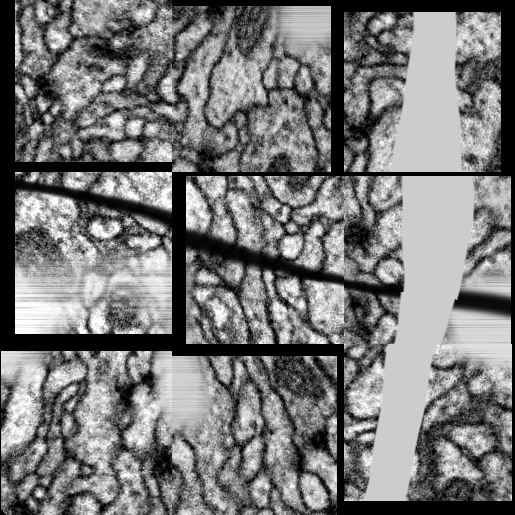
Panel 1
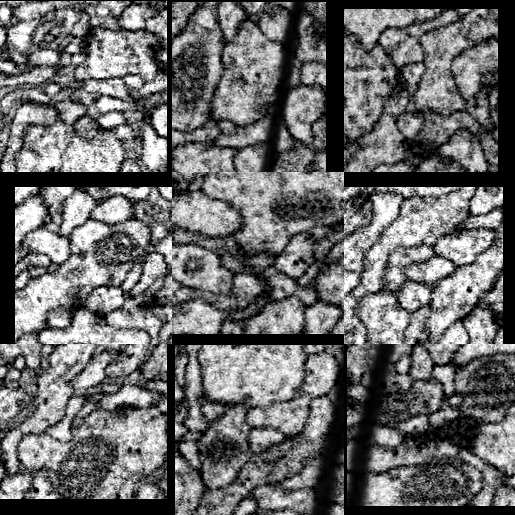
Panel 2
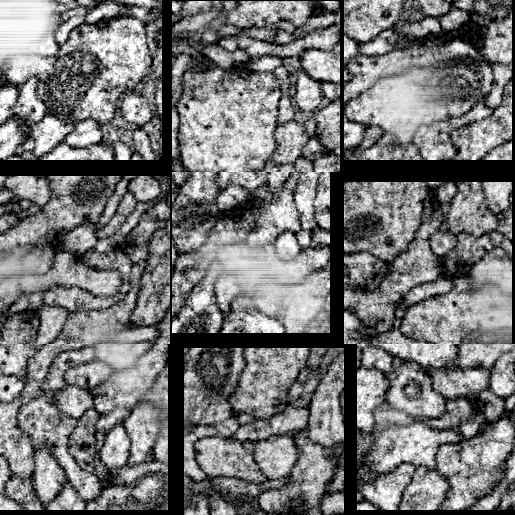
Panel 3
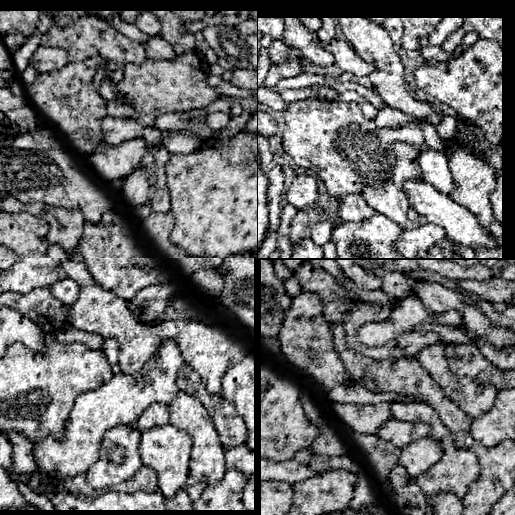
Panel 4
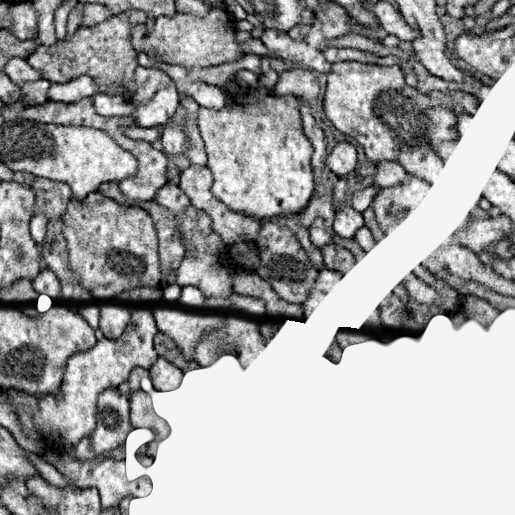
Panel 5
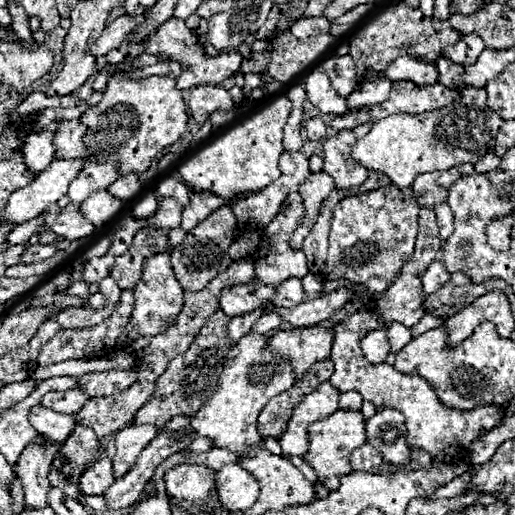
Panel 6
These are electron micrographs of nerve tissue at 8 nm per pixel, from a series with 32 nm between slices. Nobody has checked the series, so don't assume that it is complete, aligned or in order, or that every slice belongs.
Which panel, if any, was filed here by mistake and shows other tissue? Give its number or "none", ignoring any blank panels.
none

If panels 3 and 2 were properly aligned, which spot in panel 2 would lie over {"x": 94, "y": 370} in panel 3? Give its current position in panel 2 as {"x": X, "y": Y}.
{"x": 430, "y": 266}

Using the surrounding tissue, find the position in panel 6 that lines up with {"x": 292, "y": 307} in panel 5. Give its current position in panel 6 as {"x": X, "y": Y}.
{"x": 195, "y": 295}

